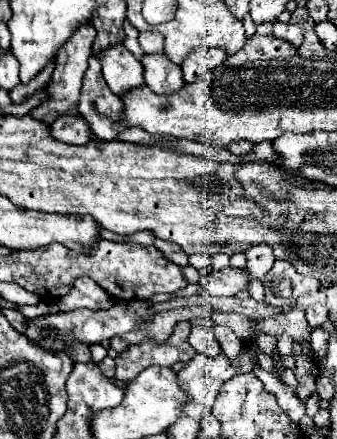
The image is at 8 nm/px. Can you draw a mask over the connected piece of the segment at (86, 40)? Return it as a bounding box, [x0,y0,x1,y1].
[30,26,96,118]

